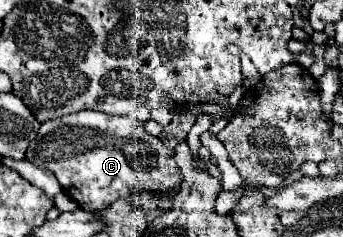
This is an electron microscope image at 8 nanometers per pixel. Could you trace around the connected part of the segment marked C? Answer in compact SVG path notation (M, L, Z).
M82 110L44 122L36 140L28 146L26 160L54 172L64 192L88 212L108 208L114 200L128 198L130 192L162 190L164 198L158 202L156 212L160 214L170 208L168 194L170 188L178 184L178 168L172 162L172 150L166 148L158 136L150 136L144 124L134 118L96 110Z

